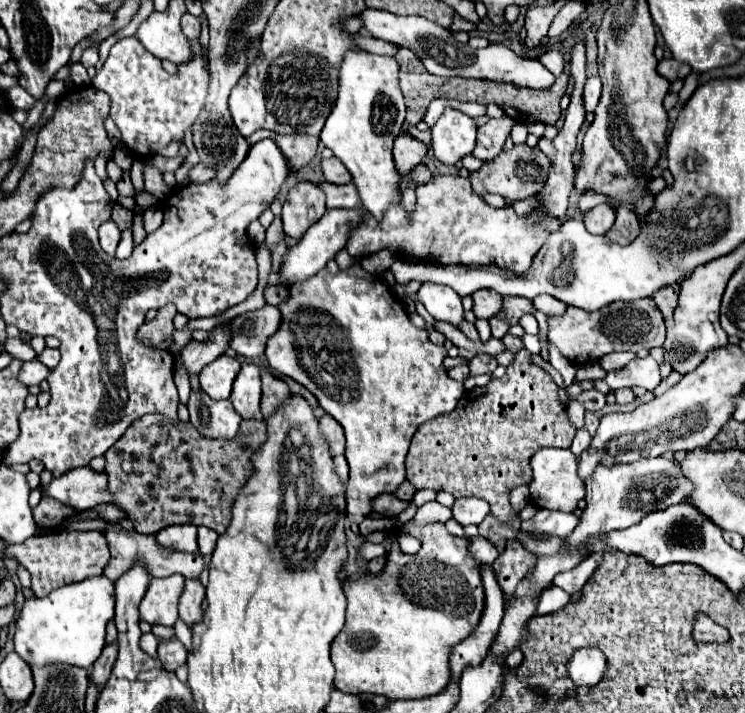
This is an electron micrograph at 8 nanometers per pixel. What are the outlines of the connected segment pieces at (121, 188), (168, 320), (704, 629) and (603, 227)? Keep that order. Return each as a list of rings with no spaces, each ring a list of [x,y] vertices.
[[[125,171],[119,182],[116,183],[117,190],[120,196],[133,197],[135,189],[131,181],[130,171]]]
[[[172,303],[164,305],[162,309],[158,309],[158,315],[154,317],[154,321],[148,321],[144,323],[140,329],[138,329],[138,339],[144,343],[144,345],[152,345],[152,347],[160,347],[160,349],[170,349],[174,339],[172,339],[172,333],[174,333],[174,325],[172,325],[172,319],[176,315],[176,307]]]
[[[698,613],[696,615],[696,623],[692,627],[692,639],[694,643],[706,643],[706,641],[726,641],[728,639],[728,631],[720,625],[716,625],[712,619],[708,619],[708,615]]]
[[[604,203],[604,205],[598,205],[594,209],[590,209],[586,215],[584,215],[584,221],[586,221],[586,229],[594,235],[604,235],[612,225],[614,225],[614,219],[616,219],[616,211],[612,205]]]

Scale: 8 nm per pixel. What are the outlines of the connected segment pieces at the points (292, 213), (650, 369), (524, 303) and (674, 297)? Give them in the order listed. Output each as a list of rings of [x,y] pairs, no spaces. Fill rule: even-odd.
[[[298,181],[290,191],[282,207],[284,233],[300,239],[310,225],[314,225],[326,211],[326,195],[312,181]]]
[[[644,357],[644,359],[632,359],[626,367],[606,373],[604,381],[612,391],[622,387],[644,387],[652,391],[662,381],[662,375],[660,365],[652,357]]]
[[[506,295],[504,301],[502,301],[500,313],[490,319],[492,337],[502,337],[502,335],[506,335],[506,329],[508,329],[510,325],[516,325],[522,315],[532,313],[532,311],[534,311],[534,307],[532,307],[532,301],[530,301],[530,299]]]
[[[664,287],[664,289],[654,297],[658,309],[660,309],[662,315],[664,315],[666,325],[672,323],[672,313],[674,313],[674,307],[678,305],[678,293],[680,293],[680,287]]]

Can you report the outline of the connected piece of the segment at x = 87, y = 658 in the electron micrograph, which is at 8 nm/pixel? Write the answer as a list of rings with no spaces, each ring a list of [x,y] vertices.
[[[92,577],[80,583],[64,585],[42,599],[26,599],[20,619],[16,621],[14,647],[16,653],[36,667],[74,665],[90,669],[104,647],[106,623],[114,617],[114,583],[110,579]]]

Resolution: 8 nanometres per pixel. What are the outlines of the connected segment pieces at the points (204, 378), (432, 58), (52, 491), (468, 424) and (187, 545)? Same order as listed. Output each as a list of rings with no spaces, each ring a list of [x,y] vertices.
[[[220,355],[200,373],[200,387],[212,399],[228,399],[232,383],[240,371],[240,363],[228,355]]]
[[[364,9],[358,17],[364,21],[364,29],[374,39],[390,41],[390,43],[412,49],[416,57],[424,63],[424,67],[438,77],[476,77],[476,79],[516,83],[520,87],[530,87],[530,89],[548,89],[556,81],[556,77],[538,59],[520,57],[508,47],[496,45],[496,43],[490,43],[486,49],[472,51],[470,45],[456,43],[448,29],[438,27],[436,23],[422,19],[418,15],[402,17],[402,15],[394,15],[394,13],[386,13],[378,9]]]
[[[76,467],[60,477],[54,477],[44,489],[44,495],[76,511],[86,511],[100,503],[110,503],[110,491],[106,483],[108,481],[104,473],[96,473],[90,467]]]
[[[520,349],[514,361],[508,365],[504,377],[492,379],[486,387],[466,393],[450,415],[442,415],[420,425],[412,437],[412,445],[406,457],[406,479],[416,489],[426,487],[434,491],[448,491],[456,499],[480,497],[490,503],[494,517],[498,517],[502,523],[510,523],[518,513],[510,507],[508,491],[522,483],[530,483],[530,457],[542,447],[568,449],[574,439],[576,429],[570,425],[566,407],[558,401],[556,393],[558,385],[554,379],[530,361],[530,353],[526,349]]]
[[[174,525],[158,531],[156,541],[172,551],[180,553],[198,553],[196,547],[196,527],[194,525]]]

